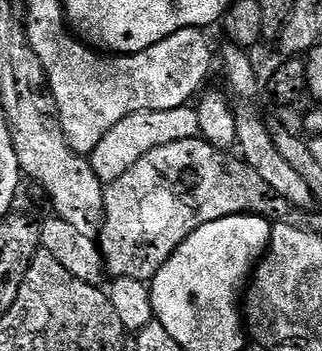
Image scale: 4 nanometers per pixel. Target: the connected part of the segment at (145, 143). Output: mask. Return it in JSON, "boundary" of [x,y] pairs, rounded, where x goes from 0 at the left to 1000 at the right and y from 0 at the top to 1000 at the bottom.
{"boundary":[[[590,296],[519,313],[410,319],[410,330],[385,330],[373,353],[335,365],[323,399],[298,410],[298,422],[273,444],[273,459],[314,519],[339,524],[373,513],[373,501],[385,501],[385,490],[398,490],[398,479],[410,479],[410,467],[435,456],[435,444],[472,433],[472,422],[503,422],[509,410],[540,410],[547,399],[612,393],[618,365],[615,316]]]}

